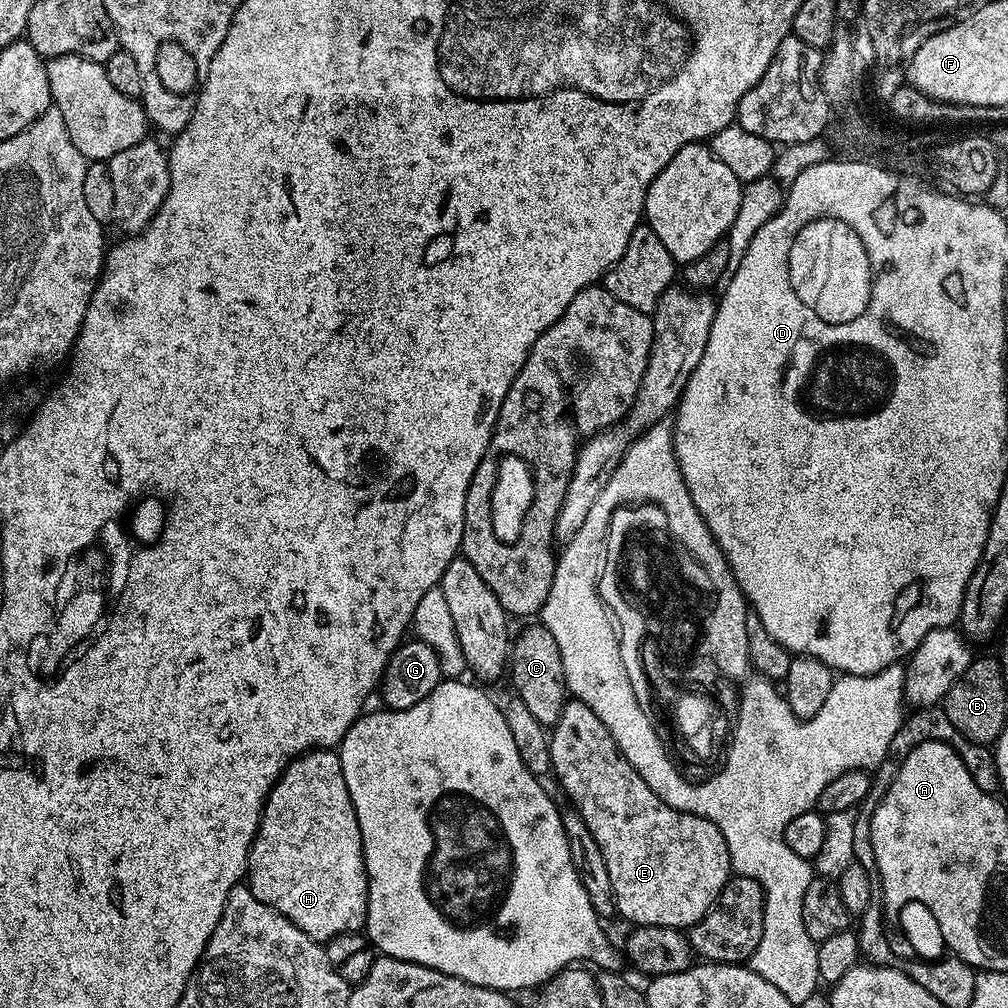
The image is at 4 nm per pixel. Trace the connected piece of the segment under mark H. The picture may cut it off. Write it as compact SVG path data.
M318 748L296 757L270 790L260 825L248 855L246 886L278 914L282 914L311 940L327 942L338 934L361 931L368 923L368 871L364 865L362 834L346 790L339 751Z

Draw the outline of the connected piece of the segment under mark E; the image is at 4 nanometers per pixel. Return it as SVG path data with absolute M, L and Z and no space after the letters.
M569 699L568 703L564 705L558 722L551 725L550 758L554 776L560 779L565 794L572 799L569 800L571 807L582 814L582 822L586 822L586 826L590 826L590 834L594 834L594 842L598 842L598 850L602 850L602 858L606 858L606 871L610 873L610 886L616 899L617 913L633 926L645 924L646 926L666 926L667 928L687 930L693 924L698 923L711 910L713 902L720 897L720 891L724 889L726 882L733 875L730 850L726 850L726 838L722 838L722 830L718 830L718 826L707 820L705 816L679 812L666 806L666 802L662 802L658 798L658 794L654 794L654 790L650 790L650 786L646 786L646 782L642 782L642 774L638 774L638 770L634 770L634 766L630 766L630 762L626 762L626 758L618 750L610 730L606 730L606 726L602 726L602 718L598 718L598 714L594 714L594 710L590 710L590 706L586 706L581 700Z

